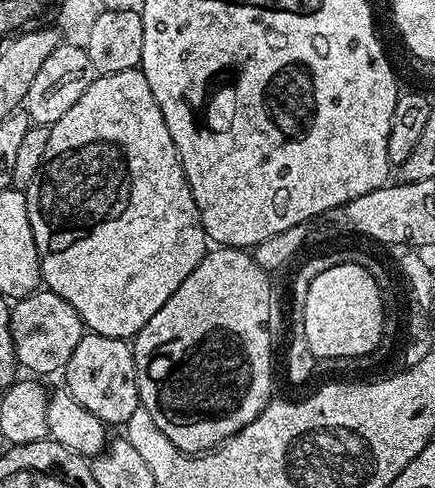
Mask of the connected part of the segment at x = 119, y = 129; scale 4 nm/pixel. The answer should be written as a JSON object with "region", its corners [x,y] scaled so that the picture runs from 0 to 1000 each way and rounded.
{"region":[[[324,139],[218,156],[202,186],[193,186],[193,195],[184,195],[184,203],[166,211],[161,225],[149,236],[138,236],[126,256],[115,258],[101,334],[92,334],[92,350],[83,350],[57,398],[64,457],[74,457],[74,482],[83,490],[83,514],[103,590],[138,605],[138,613],[166,621],[191,668],[209,682],[306,695],[326,676],[331,662],[340,662],[340,654],[349,654],[349,645],[359,645],[359,637],[368,637],[368,629],[377,629],[377,621],[395,613],[405,588],[414,588],[414,580],[423,580],[423,572],[441,564],[446,549],[464,537],[464,529],[478,516],[478,488],[464,463],[460,432],[451,424],[451,408],[441,408],[441,391],[423,359],[405,293],[395,293],[386,252],[377,252],[377,236],[349,195],[349,178],[340,178],[340,162],[331,162]]]}

